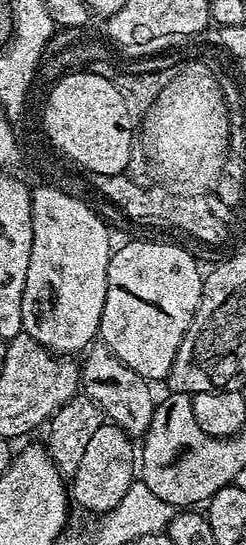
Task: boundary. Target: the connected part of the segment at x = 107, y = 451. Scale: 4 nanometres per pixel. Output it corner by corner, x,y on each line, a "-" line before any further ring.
104,422
96,435
88,441
88,446
80,461
80,466
72,478
68,491
73,503
90,512
101,514
112,510
124,494
128,494
128,486
136,482
136,444
124,430
115,424

